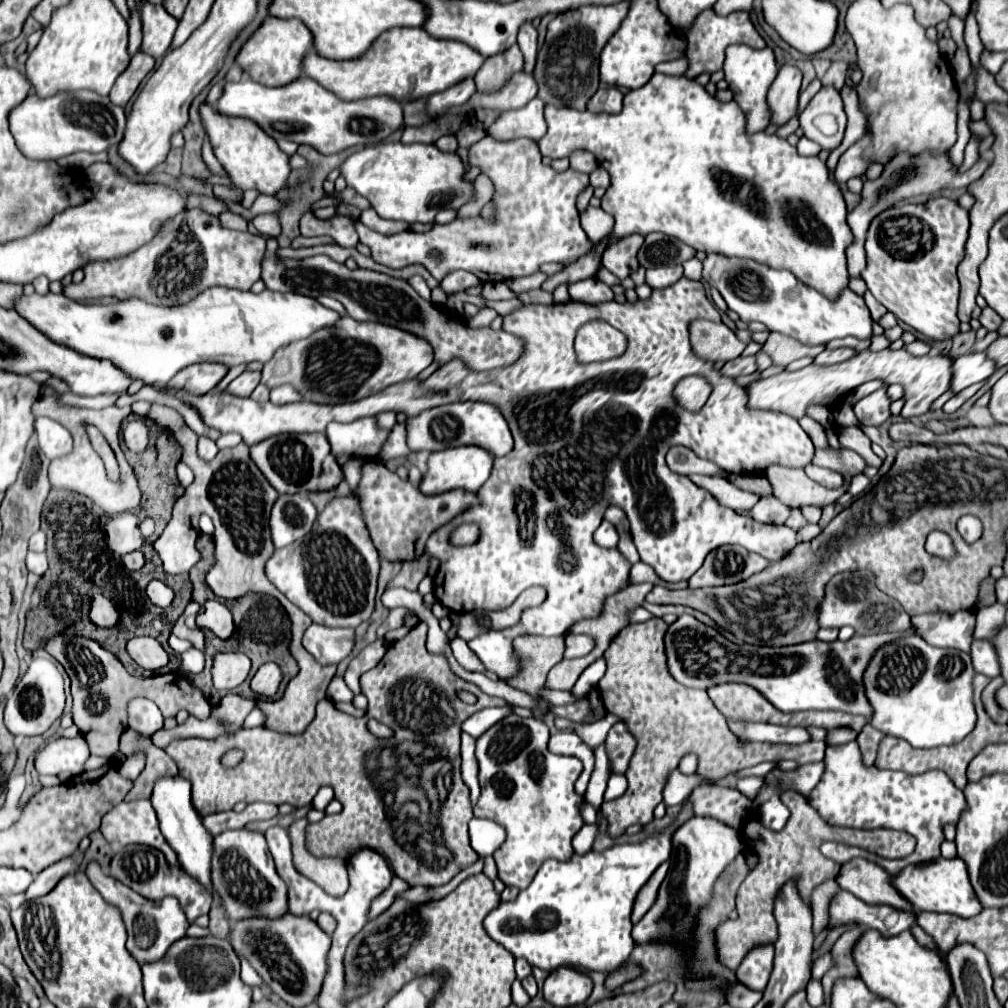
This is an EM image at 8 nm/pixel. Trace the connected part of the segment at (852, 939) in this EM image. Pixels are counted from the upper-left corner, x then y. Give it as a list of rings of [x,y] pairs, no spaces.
[[[861,926],[852,928],[848,932],[844,932],[836,944],[832,948],[832,956],[834,956],[835,966],[832,968],[832,972],[828,972],[828,976],[822,978],[822,986],[824,986],[824,1004],[830,1006],[830,992],[834,988],[834,982],[840,980],[840,978],[860,978],[858,974],[858,968],[854,964],[854,958],[852,957],[852,948],[862,936],[864,932]]]

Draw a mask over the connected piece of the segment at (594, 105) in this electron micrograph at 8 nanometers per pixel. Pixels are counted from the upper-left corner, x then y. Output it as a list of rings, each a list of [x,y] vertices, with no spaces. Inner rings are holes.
[[[600,86],[596,90],[596,94],[588,100],[586,108],[590,112],[620,112],[622,108],[622,92],[618,88],[606,88],[606,86]]]

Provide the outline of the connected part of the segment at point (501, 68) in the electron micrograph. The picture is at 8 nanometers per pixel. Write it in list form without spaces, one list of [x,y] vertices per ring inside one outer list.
[[[518,46],[508,48],[508,52],[502,52],[500,56],[490,56],[484,62],[484,68],[480,68],[480,72],[474,76],[476,92],[482,94],[498,92],[514,72],[520,72],[524,68],[524,58]]]

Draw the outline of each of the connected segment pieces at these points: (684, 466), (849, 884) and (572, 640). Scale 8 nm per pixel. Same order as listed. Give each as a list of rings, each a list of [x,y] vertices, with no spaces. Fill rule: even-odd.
[[[672,446],[672,450],[666,456],[666,462],[672,472],[682,474],[682,476],[686,476],[686,474],[714,476],[716,474],[716,464],[702,460],[702,466],[698,466],[698,456],[692,450],[688,450],[686,446]]]
[[[854,860],[852,864],[844,864],[836,876],[836,882],[842,886],[842,890],[852,892],[868,904],[888,904],[904,912],[916,912],[914,906],[894,888],[892,876],[868,860]]]
[[[566,636],[566,652],[564,658],[582,658],[594,650],[592,636]]]

